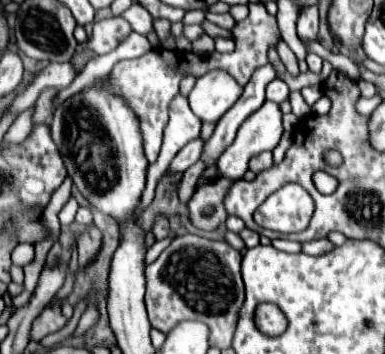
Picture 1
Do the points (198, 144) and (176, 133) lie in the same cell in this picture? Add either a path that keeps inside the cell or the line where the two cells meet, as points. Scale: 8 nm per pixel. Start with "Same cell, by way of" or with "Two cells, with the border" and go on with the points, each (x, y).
Two cells, with the border (169, 173), (170, 163), (174, 160), (174, 157), (190, 141), (193, 141), (194, 139), (197, 139), (200, 136)

